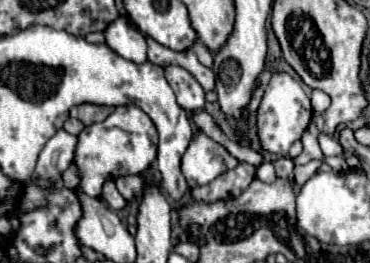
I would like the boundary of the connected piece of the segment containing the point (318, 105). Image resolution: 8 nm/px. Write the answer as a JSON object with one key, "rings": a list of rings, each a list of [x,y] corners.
{"rings":[[[314,89],[311,94],[311,105],[314,113],[322,113],[322,111],[326,111],[326,108],[331,104],[331,99],[324,93],[324,91],[320,91],[318,89]]]}

